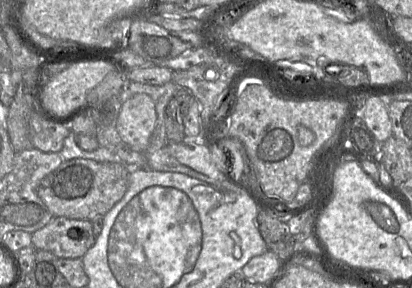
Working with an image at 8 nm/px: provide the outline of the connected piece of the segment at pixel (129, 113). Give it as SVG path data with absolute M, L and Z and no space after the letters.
M137 93L122 104L116 120L116 130L121 140L133 150L146 151L156 120L157 113L152 98Z

